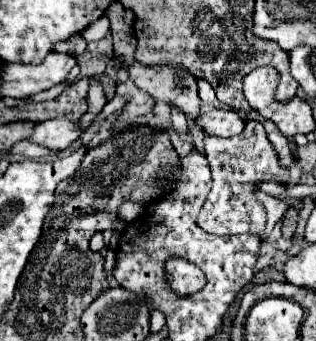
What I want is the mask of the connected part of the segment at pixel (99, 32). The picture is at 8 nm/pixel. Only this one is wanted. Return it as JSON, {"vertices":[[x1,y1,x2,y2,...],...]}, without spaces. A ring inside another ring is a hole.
{"vertices":[[101,16,93,26,87,26,87,30,83,30,81,36,83,36,87,42,91,42,91,40,101,40,109,30,111,30,109,18,107,18,107,16]]}

